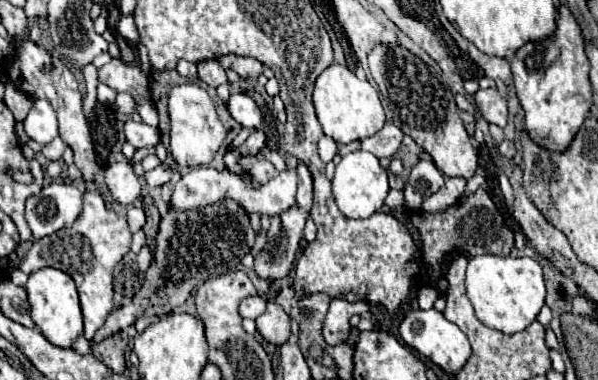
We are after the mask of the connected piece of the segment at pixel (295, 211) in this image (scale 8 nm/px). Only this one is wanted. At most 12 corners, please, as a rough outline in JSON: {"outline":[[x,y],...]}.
{"outline":[[298,163],[296,205],[272,219],[264,251],[252,251],[262,279],[294,265],[312,207],[312,173]]}

